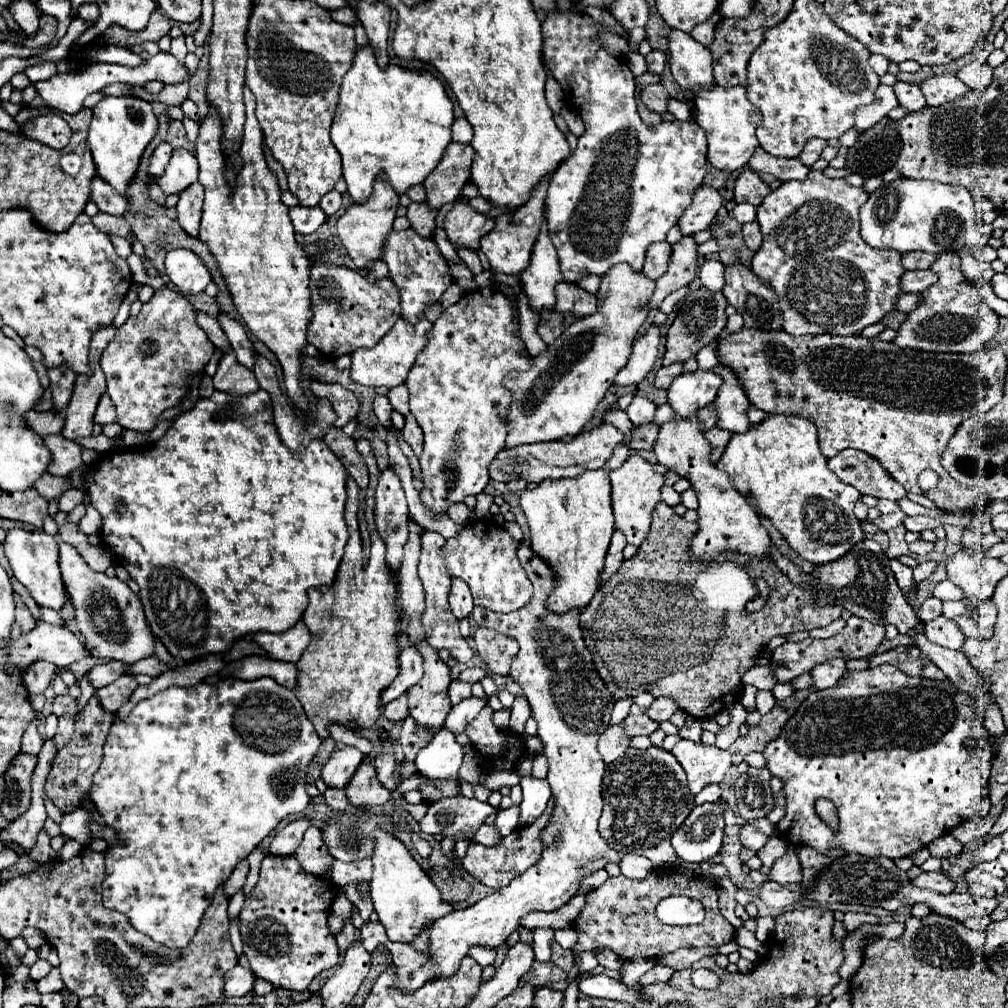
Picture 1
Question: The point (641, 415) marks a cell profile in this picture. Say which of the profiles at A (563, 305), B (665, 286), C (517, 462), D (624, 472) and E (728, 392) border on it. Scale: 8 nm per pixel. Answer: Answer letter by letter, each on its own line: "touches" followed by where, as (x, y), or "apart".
A: apart
B: apart
C: touches (644, 423)
D: apart
E: apart

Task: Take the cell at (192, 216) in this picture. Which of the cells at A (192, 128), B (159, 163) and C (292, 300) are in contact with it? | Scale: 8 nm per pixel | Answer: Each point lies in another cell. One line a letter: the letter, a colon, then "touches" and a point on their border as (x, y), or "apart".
A: apart
B: apart
C: touches (202, 206)

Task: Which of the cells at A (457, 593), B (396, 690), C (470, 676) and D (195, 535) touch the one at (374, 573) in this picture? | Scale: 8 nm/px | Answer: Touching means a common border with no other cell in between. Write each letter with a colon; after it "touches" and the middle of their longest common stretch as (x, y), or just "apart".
A: apart
B: touches (394, 678)
C: apart
D: touches (342, 554)

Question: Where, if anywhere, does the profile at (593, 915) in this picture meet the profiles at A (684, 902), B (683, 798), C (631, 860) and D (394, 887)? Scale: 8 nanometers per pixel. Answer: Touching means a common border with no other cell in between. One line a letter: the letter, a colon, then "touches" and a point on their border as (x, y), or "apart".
A: touches (676, 924)
B: touches (663, 867)
C: touches (638, 879)
D: apart

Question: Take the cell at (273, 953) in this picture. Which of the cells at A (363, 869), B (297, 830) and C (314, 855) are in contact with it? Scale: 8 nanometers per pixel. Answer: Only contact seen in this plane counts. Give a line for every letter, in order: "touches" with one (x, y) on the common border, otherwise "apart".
A: touches (335, 883)
B: touches (280, 854)
C: touches (304, 868)

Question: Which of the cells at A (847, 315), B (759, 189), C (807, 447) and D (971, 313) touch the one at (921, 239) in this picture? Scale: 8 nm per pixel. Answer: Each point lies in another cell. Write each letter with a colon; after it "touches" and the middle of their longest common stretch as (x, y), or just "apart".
A: touches (864, 240)
B: apart
C: apart
D: touches (946, 252)

